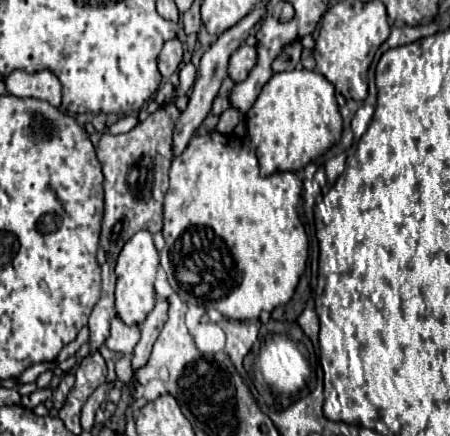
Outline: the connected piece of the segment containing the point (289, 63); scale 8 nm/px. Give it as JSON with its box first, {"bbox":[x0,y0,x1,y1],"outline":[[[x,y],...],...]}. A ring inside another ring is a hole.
{"bbox":[273,43,301,71],"outline":[[[291,43],[283,49],[283,53],[273,61],[273,71],[291,71],[295,67],[299,67],[299,59],[301,59],[301,43]]]}

